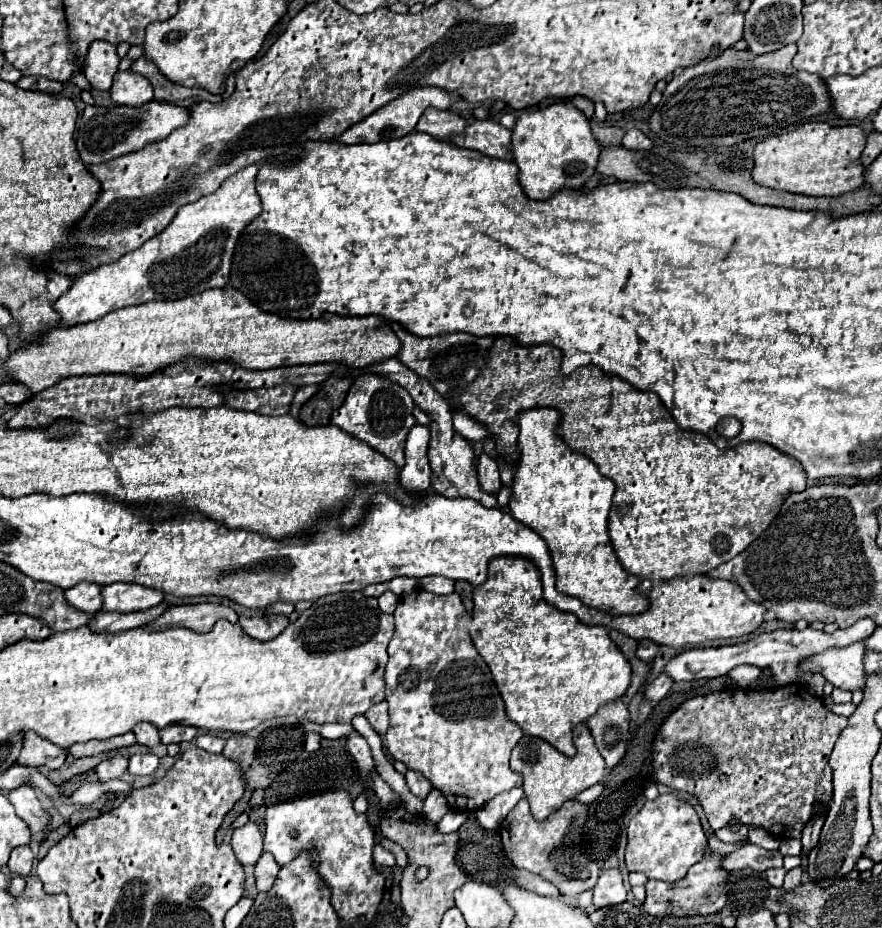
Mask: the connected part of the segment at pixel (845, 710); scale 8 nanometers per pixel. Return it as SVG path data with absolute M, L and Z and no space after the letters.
M823 697L823 703L825 703L825 707L827 707L827 709L831 709L833 713L843 715L843 717L849 717L849 715L857 709L857 705L855 705L855 703L833 703L833 701L831 701L831 697Z

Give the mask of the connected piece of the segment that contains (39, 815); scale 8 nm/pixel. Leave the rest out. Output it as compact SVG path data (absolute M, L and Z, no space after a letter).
M21 785L9 793L9 801L13 803L17 815L29 825L31 841L43 843L51 833L51 815L43 809L35 791L29 785Z

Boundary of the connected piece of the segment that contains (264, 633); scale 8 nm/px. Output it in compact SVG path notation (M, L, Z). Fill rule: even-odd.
M241 615L239 621L241 621L245 633L259 641L269 641L269 639L277 637L289 625L289 617L285 617L285 615L263 615L263 617Z

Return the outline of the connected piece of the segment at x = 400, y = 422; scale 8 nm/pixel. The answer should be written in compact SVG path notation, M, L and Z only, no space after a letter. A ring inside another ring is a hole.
M363 373L353 381L345 403L331 415L331 423L343 429L345 433L357 437L359 441L365 441L375 451L383 453L389 461L397 465L397 469L403 469L405 437L411 431L411 427L417 423L411 413L413 407L415 405L411 395L401 385L387 381L385 377L377 377L373 373Z

